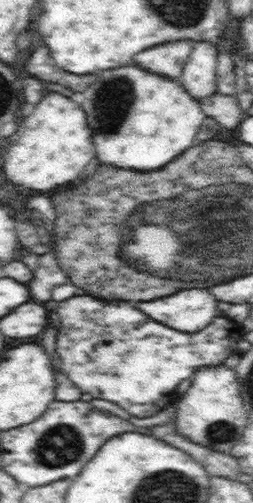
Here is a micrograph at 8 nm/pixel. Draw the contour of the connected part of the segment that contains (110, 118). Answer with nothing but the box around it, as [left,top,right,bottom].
[71,63,206,169]

